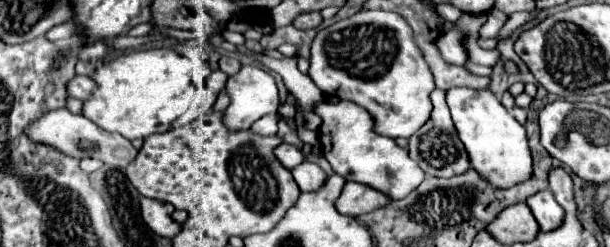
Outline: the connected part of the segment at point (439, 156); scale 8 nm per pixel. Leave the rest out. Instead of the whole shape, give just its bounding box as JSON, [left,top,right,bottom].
[408,88,470,178]

